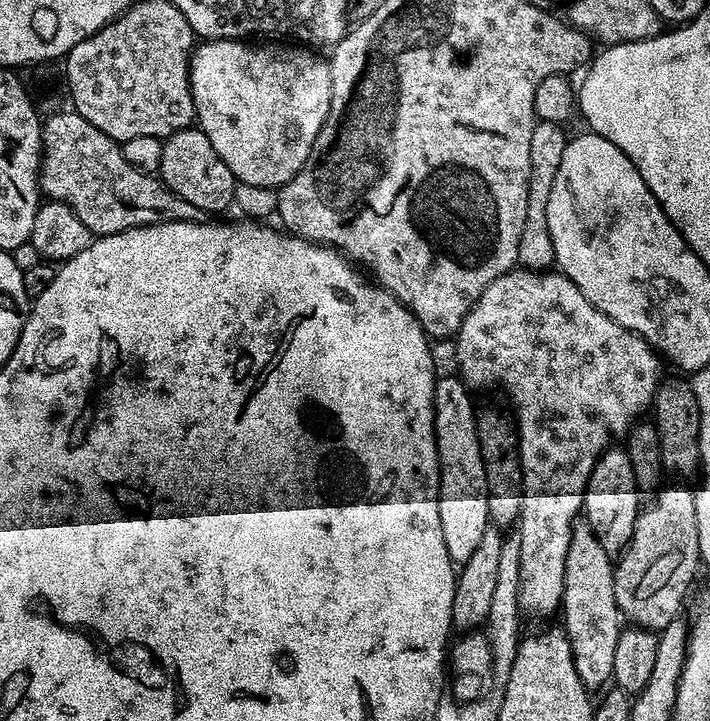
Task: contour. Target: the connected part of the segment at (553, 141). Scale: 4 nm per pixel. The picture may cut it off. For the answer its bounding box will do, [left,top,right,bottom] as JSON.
[518,120,570,272]

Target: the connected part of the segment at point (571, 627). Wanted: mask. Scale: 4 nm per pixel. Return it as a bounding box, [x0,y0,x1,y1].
[562,522,622,690]

